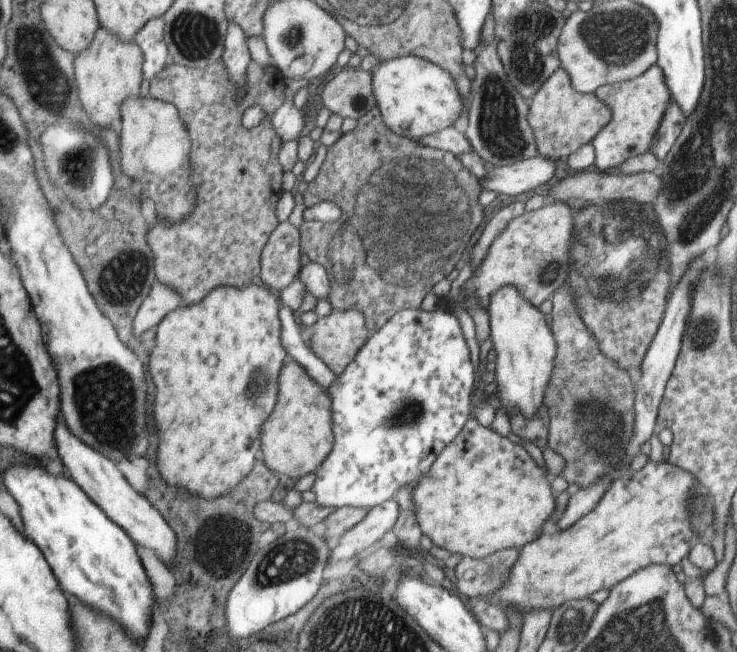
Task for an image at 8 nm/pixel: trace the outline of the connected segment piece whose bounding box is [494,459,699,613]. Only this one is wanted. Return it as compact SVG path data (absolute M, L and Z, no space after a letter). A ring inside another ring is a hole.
M649 459L640 470L628 467L615 479L590 514L562 532L542 535L542 538L519 549L520 554L510 570L508 582L502 584L494 596L500 600L502 608L514 606L514 610L524 613L538 608L553 610L566 601L584 601L598 590L610 590L648 566L674 566L689 554L690 539L698 536L694 530L694 492L698 491L697 475L669 461Z

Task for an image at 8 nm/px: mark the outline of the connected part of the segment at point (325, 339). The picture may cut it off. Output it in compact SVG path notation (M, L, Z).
M351 308L348 312L334 310L330 315L319 316L313 324L314 334L308 340L313 353L324 361L324 364L336 375L344 373L353 364L356 354L368 341L368 330L364 324L364 316L357 308Z

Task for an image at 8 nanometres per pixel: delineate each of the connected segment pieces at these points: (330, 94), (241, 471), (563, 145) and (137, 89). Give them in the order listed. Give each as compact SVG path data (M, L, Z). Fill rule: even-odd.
M360 67L339 69L322 92L322 104L343 119L364 117L377 106L373 75Z
M254 281L245 288L220 286L220 288L210 292L202 302L192 304L192 306L185 305L171 312L158 327L160 328L158 346L152 354L150 372L152 372L152 378L158 386L158 395L156 395L154 401L154 414L159 438L156 462L160 476L163 475L163 480L167 484L177 486L179 482L180 484L190 482L190 486L187 486L189 490L192 488L192 490L196 490L195 493L203 495L205 498L214 499L237 490L245 477L248 477L252 472L252 466L255 466L254 462L257 462L256 452L260 450L260 430L262 430L262 424L268 420L274 410L276 394L278 394L278 374L282 370L282 362L284 362L284 356L286 356L285 348L282 348L285 344L280 342L280 320L278 318L281 318L281 316L278 316L278 310L281 310L278 298L270 290L262 288L261 283Z
M564 68L558 69L528 103L528 124L533 130L537 150L540 155L556 161L567 160L613 120L609 104L602 102L595 93L582 94L574 88L572 78Z
M104 25L98 30L93 45L76 55L76 74L82 102L90 116L102 128L112 128L116 120L122 119L122 106L132 97L142 94L145 79L145 54L136 42L126 42L114 30Z

